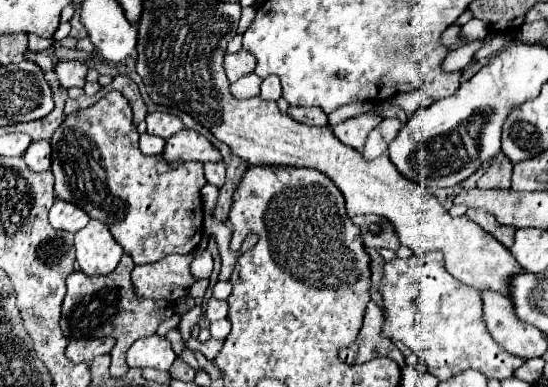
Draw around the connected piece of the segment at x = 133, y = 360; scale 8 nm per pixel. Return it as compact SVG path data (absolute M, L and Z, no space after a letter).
M143 337L127 351L127 367L153 367L159 371L169 371L175 361L175 353L165 337Z

